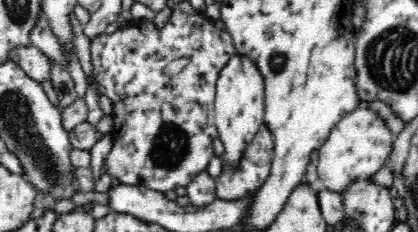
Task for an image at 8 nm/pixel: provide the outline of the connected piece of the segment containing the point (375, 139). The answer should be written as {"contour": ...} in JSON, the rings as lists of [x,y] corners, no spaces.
{"contour":[[[367,102],[362,103],[340,119],[319,148],[316,162],[318,177],[326,188],[336,192],[340,192],[352,179],[371,177],[392,154],[394,140],[385,118]]]}

